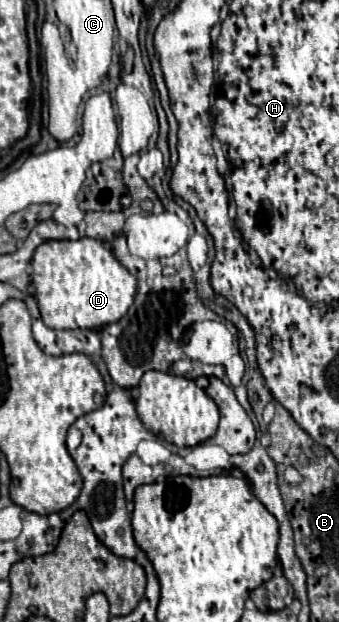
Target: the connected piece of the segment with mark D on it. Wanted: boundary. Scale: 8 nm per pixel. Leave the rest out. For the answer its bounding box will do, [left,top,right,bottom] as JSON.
[32,238,136,329]

